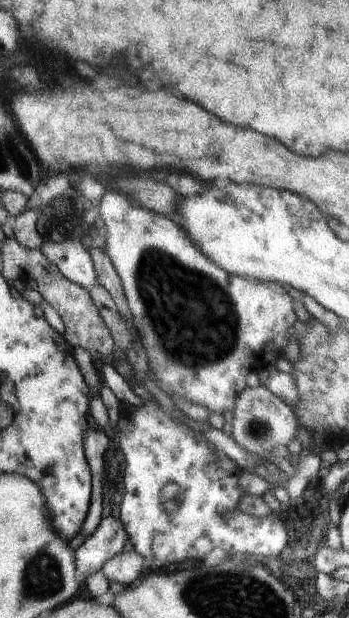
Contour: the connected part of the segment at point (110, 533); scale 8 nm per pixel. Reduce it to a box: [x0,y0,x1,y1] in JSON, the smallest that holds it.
[75,516,128,580]

